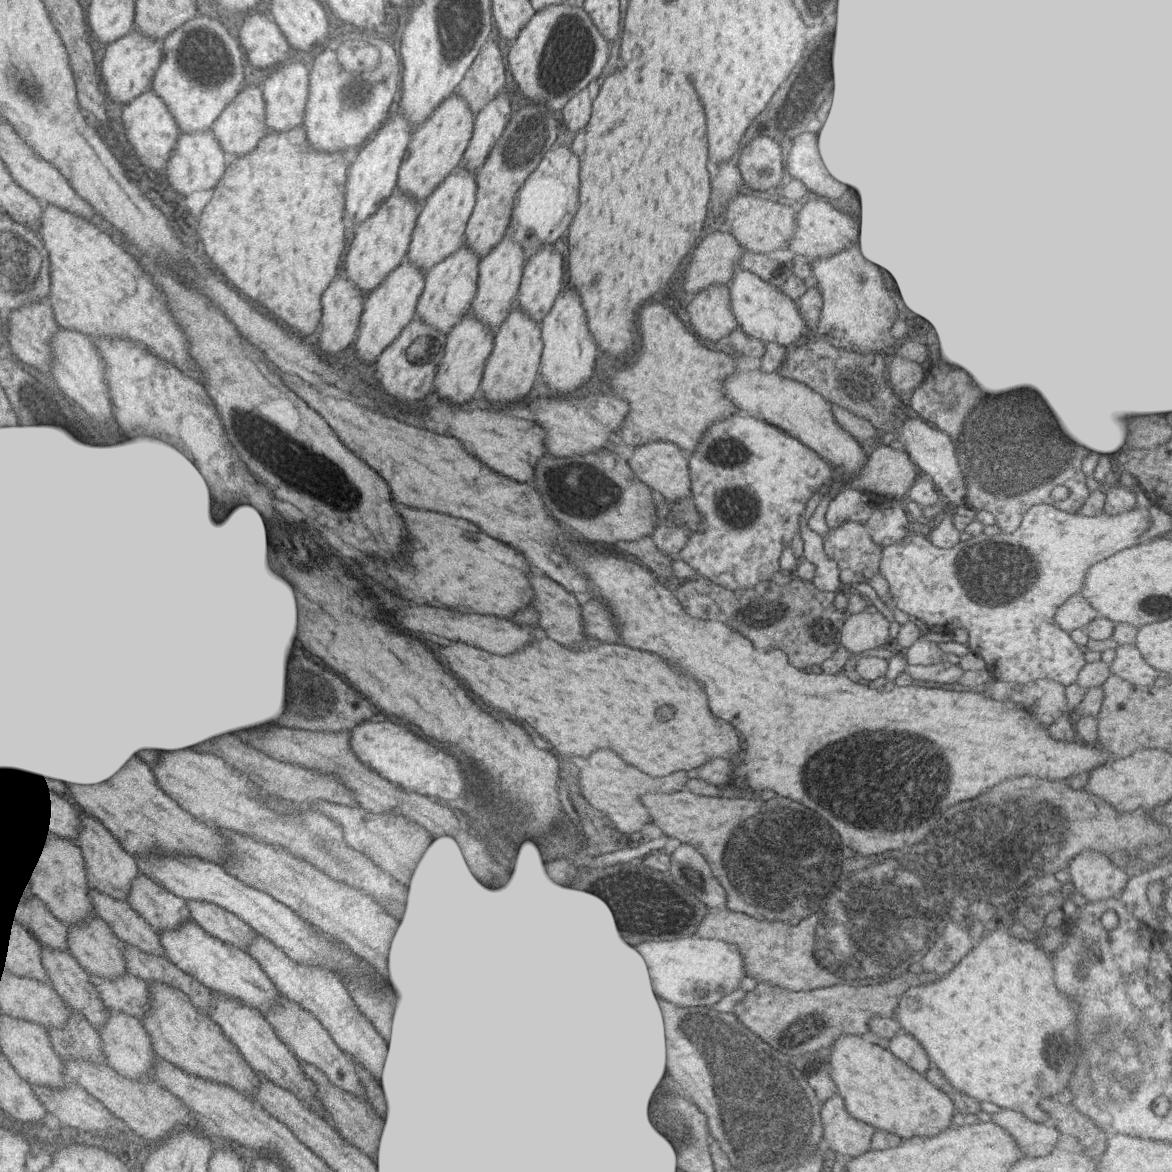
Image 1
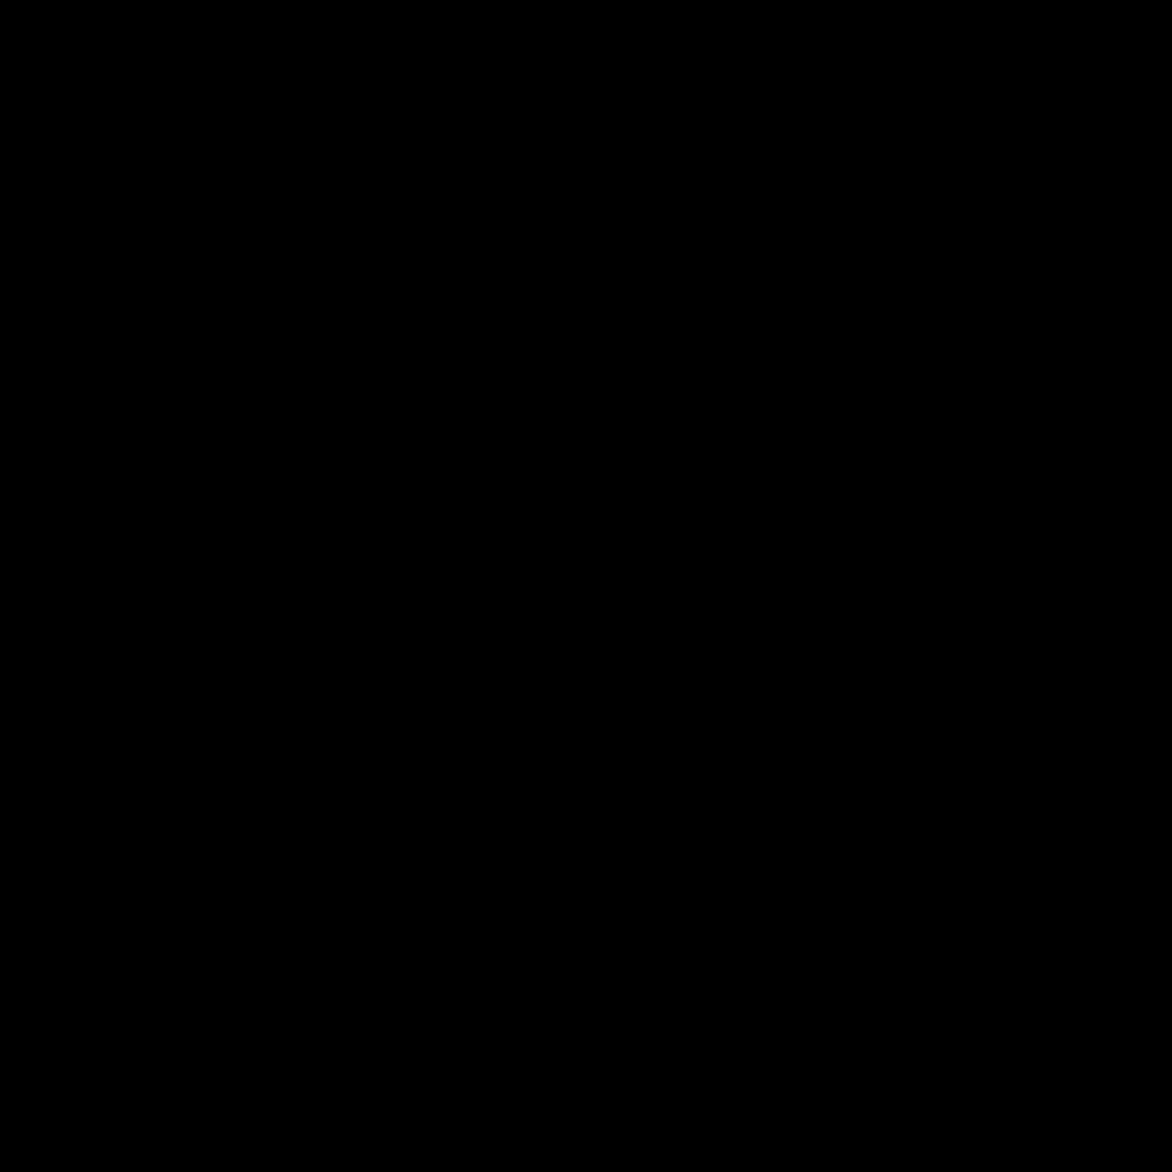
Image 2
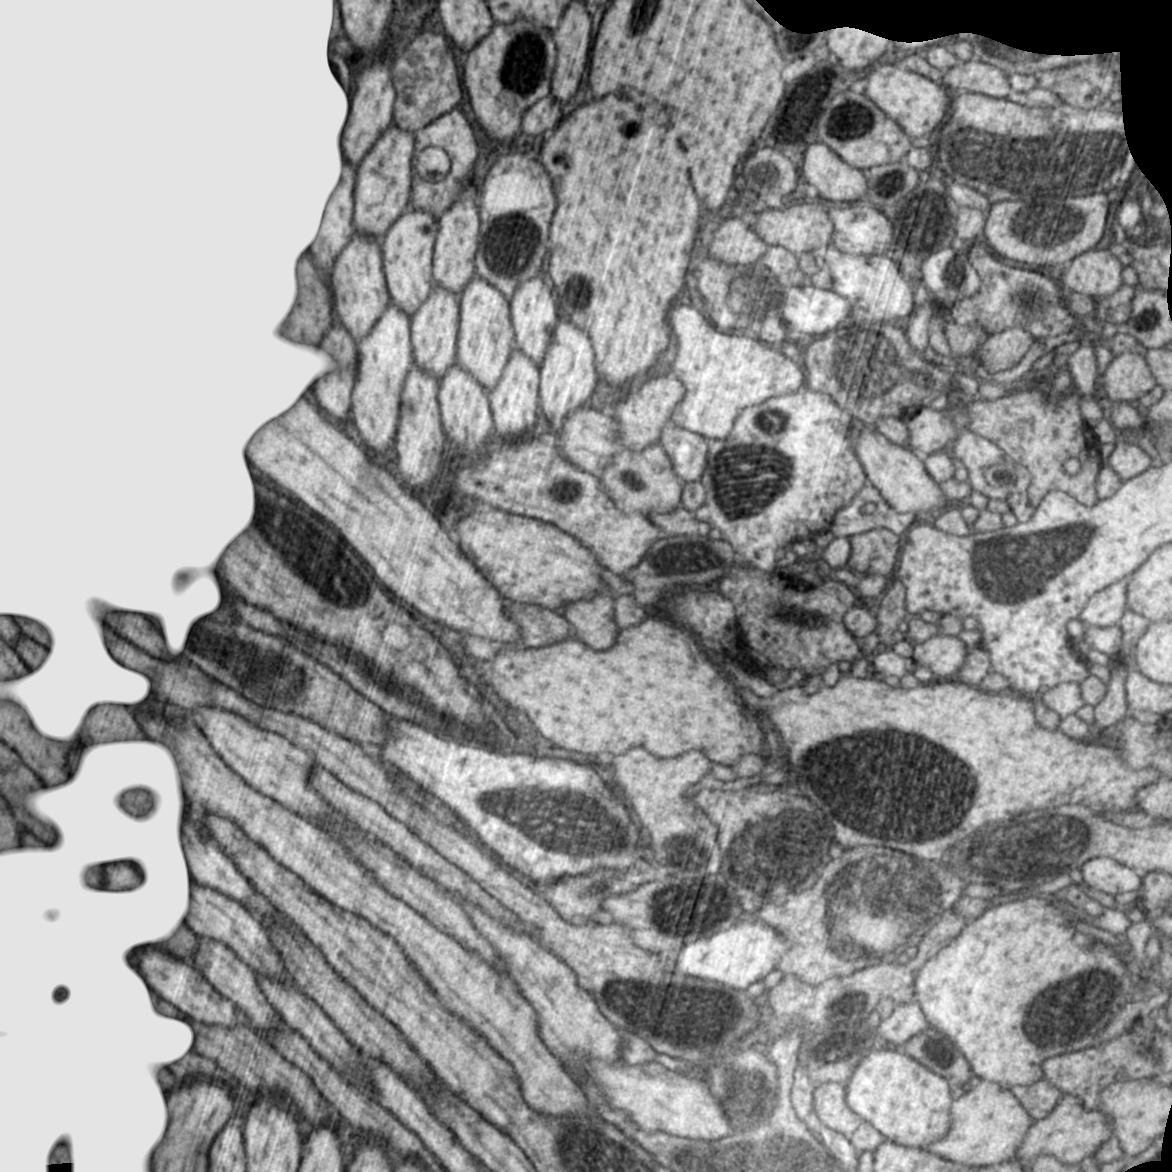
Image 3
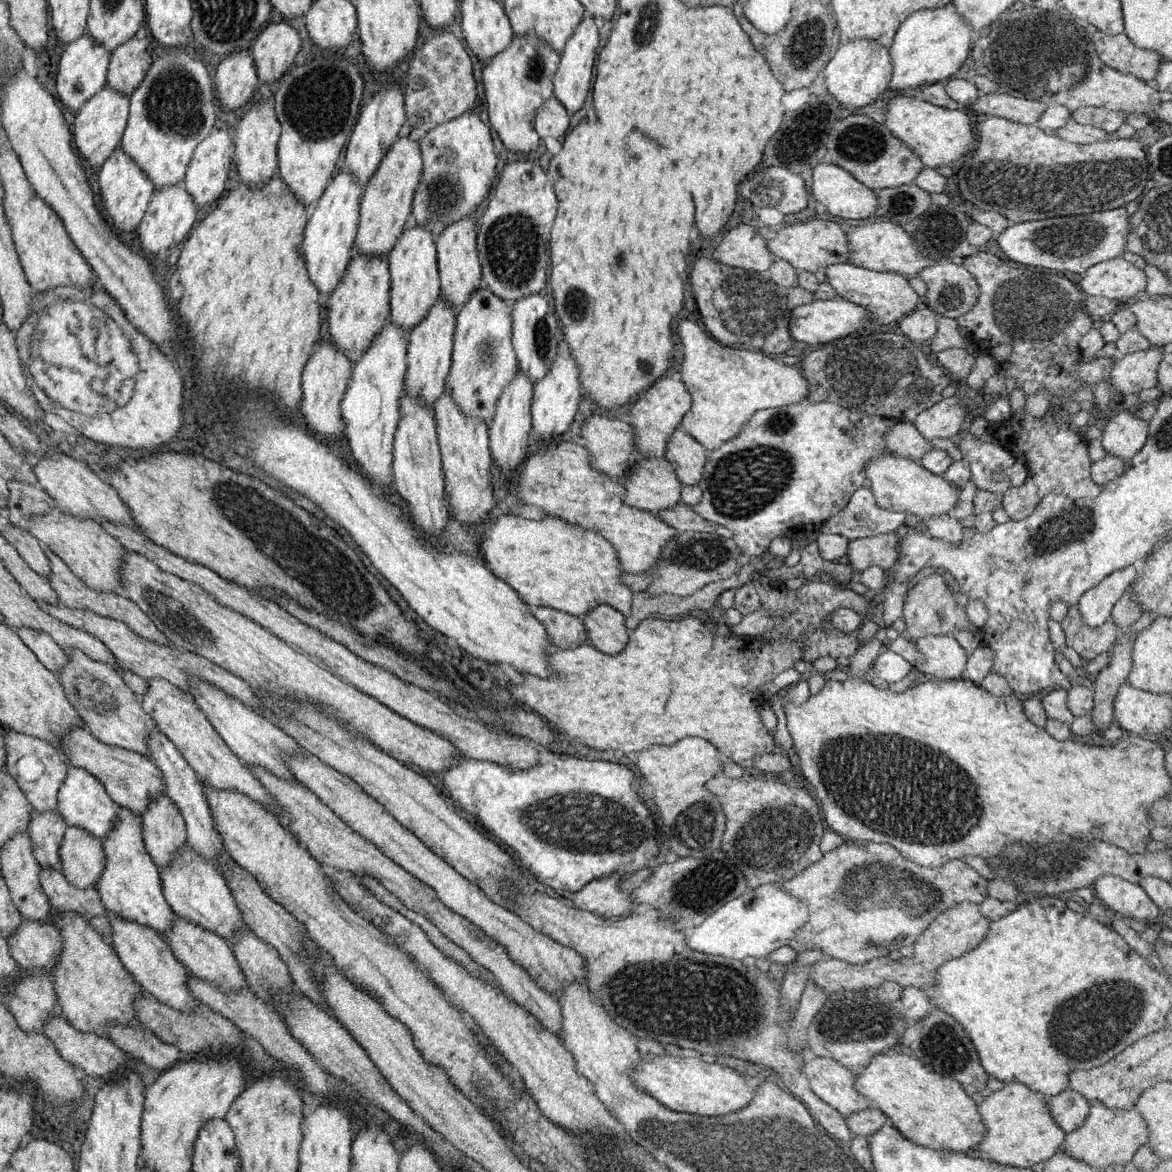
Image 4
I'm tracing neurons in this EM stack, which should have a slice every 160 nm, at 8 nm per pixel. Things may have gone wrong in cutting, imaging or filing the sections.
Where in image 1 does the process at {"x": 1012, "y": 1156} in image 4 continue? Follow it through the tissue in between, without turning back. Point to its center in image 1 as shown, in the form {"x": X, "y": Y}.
{"x": 964, "y": 1161}

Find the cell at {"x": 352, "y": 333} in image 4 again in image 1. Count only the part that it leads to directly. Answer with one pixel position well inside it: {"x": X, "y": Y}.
{"x": 379, "y": 245}

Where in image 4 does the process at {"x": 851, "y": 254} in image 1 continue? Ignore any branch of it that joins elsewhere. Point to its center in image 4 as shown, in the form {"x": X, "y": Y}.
{"x": 885, "y": 294}

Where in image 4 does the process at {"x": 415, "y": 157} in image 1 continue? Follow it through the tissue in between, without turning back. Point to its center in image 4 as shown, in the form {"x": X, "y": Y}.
{"x": 385, "y": 205}

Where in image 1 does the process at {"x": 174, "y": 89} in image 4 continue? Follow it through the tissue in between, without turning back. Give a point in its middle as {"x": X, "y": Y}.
{"x": 201, "y": 72}

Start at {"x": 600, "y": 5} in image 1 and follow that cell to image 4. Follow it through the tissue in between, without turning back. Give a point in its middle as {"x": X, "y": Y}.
{"x": 573, "y": 79}

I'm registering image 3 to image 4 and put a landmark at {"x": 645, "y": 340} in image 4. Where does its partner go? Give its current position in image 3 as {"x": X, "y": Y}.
{"x": 652, "y": 336}

